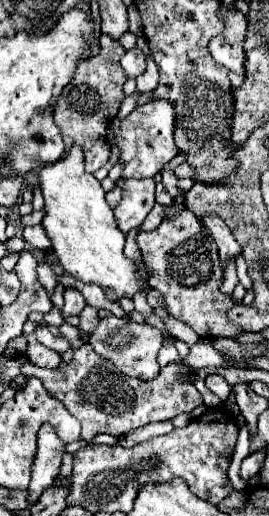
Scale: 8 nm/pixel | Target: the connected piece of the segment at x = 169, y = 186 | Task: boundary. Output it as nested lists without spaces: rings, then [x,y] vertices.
[[[173,170],[165,171],[162,174],[162,184],[165,190],[171,195],[172,198],[177,196],[185,196],[186,192],[177,187],[178,177],[175,175]]]

